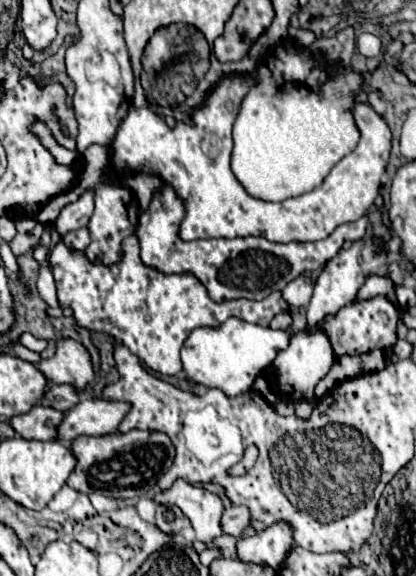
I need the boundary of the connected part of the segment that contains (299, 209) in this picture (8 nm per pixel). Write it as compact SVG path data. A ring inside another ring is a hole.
M230 74L224 76L212 92L206 96L206 100L194 110L192 118L188 122L176 122L174 128L170 128L156 112L150 108L136 108L130 106L128 116L120 122L118 132L112 140L112 168L116 172L142 172L152 174L164 180L166 184L172 184L178 198L184 200L186 216L180 224L180 238L182 240L198 240L198 238L238 238L238 236L264 236L270 242L318 242L328 238L340 224L354 222L366 214L366 210L374 204L378 190L380 190L380 178L386 170L388 158L390 158L390 130L386 122L364 102L356 102L350 112L354 116L356 128L360 130L360 142L358 146L342 158L330 174L324 178L324 182L300 196L282 200L282 202L264 202L254 196L250 196L242 184L236 180L232 168L230 168L230 154L232 154L232 126L236 120L236 114L240 110L240 102L244 100L244 94L256 86L256 76L244 76L244 74Z

